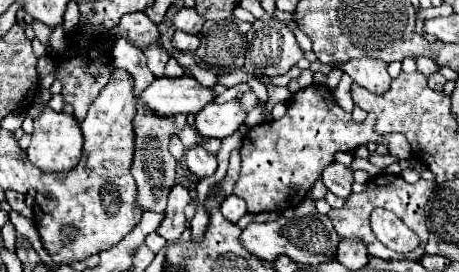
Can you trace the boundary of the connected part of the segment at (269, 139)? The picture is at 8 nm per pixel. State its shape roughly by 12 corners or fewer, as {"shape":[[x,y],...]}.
{"shape":[[309,85],[283,119],[247,131],[235,195],[249,213],[307,197],[337,151],[405,135],[355,123],[329,87]]}

